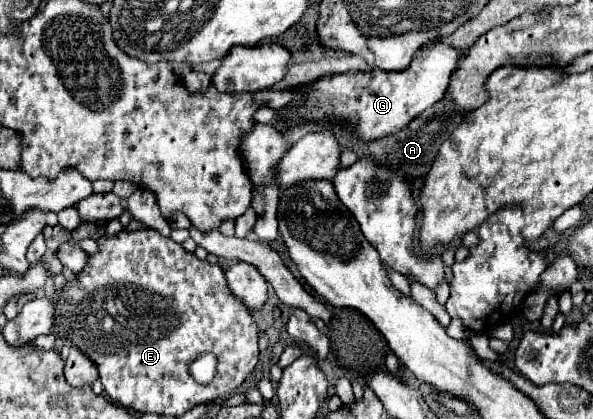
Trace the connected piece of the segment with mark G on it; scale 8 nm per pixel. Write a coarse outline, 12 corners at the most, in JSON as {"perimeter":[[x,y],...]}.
{"perimeter":[[434,40],[400,72],[324,76],[292,108],[370,142],[440,98],[464,52]]}

